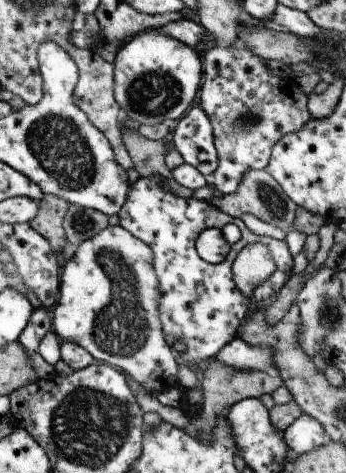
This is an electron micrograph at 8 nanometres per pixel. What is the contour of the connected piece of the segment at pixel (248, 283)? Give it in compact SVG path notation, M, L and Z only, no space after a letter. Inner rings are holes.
M256 242L242 248L232 264L233 278L237 288L248 298L253 291L273 274L276 269L267 245Z

